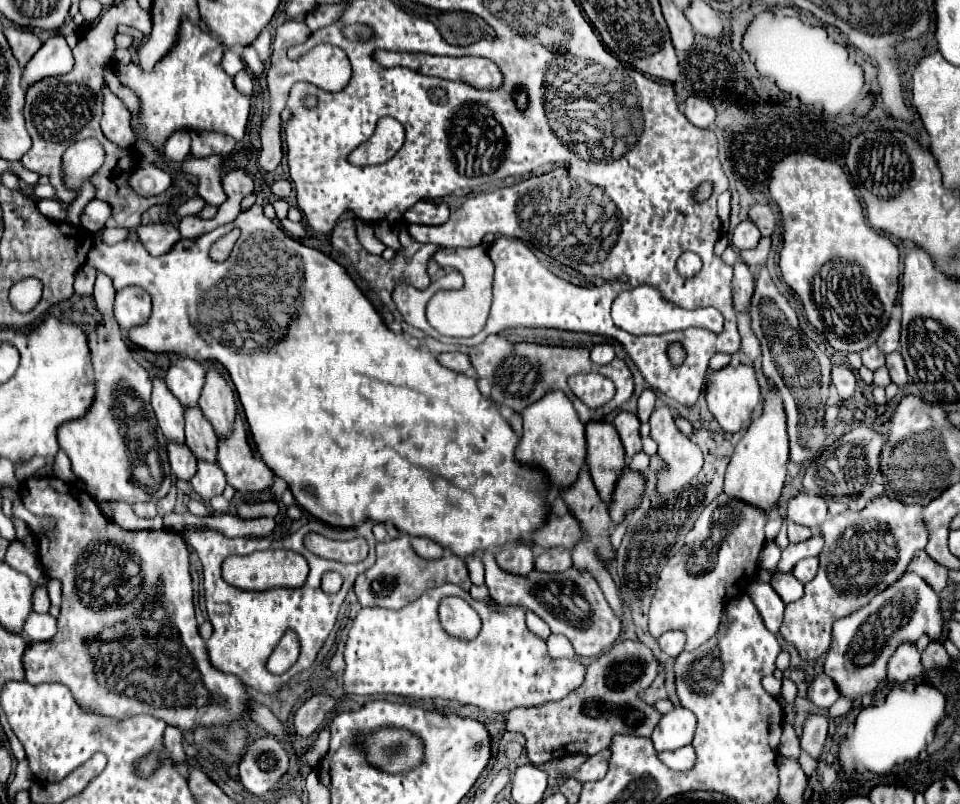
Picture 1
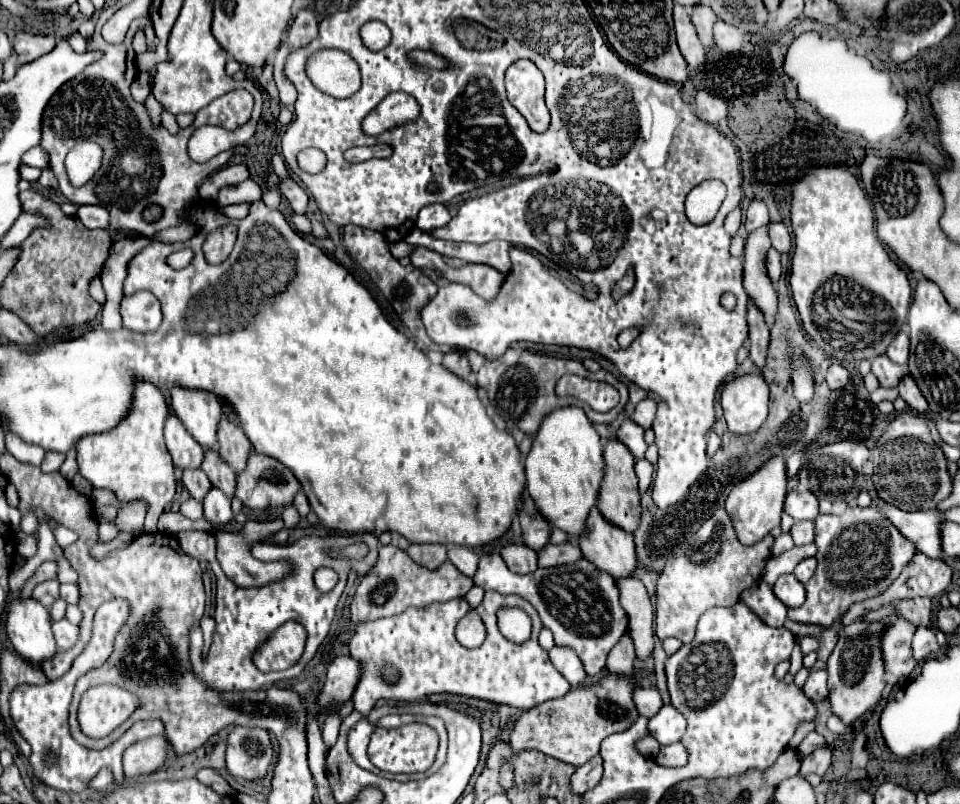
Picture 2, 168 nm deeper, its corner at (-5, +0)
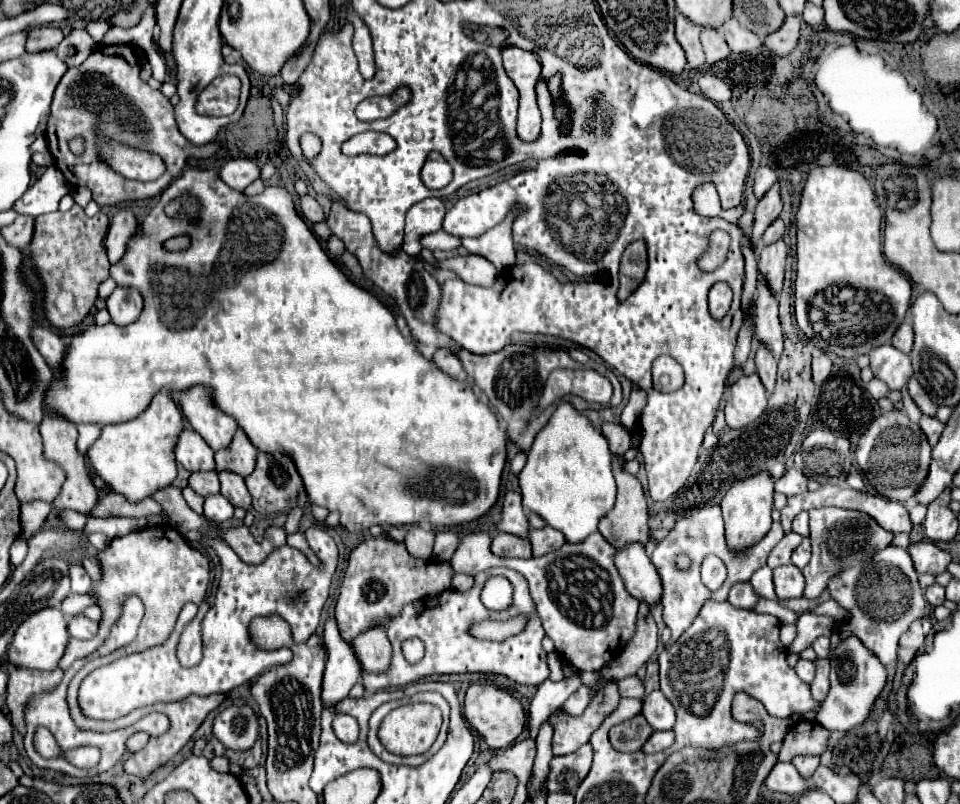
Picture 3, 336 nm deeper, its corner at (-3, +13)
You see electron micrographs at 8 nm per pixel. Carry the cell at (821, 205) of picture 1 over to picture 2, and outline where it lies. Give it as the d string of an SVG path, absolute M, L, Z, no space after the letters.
M818 167L792 187L794 253L790 287L806 335L838 363L856 363L886 353L892 337L906 323L912 287L906 273L890 259L874 235L874 211L858 179L840 167Z

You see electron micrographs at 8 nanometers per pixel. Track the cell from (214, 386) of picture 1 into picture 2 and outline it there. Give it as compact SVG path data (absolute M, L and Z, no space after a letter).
M226 415L220 421L218 429L218 455L224 463L232 467L232 471L238 475L244 471L244 465L248 461L248 453L252 451L252 445L248 437L238 429L234 423L226 419Z

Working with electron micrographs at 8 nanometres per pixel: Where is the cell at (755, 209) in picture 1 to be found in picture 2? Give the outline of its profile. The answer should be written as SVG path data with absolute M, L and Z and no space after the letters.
M770 223L768 229L770 229L772 247L774 247L776 251L780 251L782 255L784 255L784 253L790 253L792 241L790 241L790 233L788 233L786 225L784 225L784 223Z

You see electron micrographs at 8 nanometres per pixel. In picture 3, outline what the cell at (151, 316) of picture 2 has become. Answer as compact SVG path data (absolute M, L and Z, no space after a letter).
M118 286L106 298L106 308L108 308L114 324L128 326L140 316L140 312L144 308L144 298L136 288L120 288Z

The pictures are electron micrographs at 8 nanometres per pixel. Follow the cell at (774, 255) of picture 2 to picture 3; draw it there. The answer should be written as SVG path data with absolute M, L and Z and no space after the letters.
M782 218L774 220L774 222L766 228L766 232L762 234L762 244L764 244L764 246L768 246L768 244L772 244L772 242L780 240L780 238L782 238L782 234L784 234L784 230L786 230L786 226L784 226Z

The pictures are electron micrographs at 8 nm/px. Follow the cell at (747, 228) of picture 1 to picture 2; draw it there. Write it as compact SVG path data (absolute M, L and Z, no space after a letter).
M752 199L750 207L748 207L748 213L746 213L746 225L744 225L746 231L750 233L750 231L754 231L754 229L758 229L758 227L762 227L766 223L770 223L766 203L760 201L760 199Z

